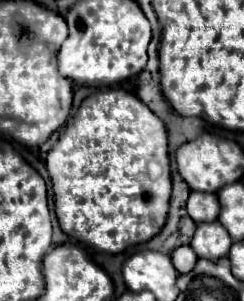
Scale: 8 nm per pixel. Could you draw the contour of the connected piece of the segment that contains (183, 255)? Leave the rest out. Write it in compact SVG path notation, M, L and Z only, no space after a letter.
M179 247L179 249L175 249L173 253L171 253L171 259L173 259L173 265L175 265L175 269L179 271L179 273L189 273L193 267L195 267L195 263L197 263L197 255L195 255L195 251L191 249L191 247Z

